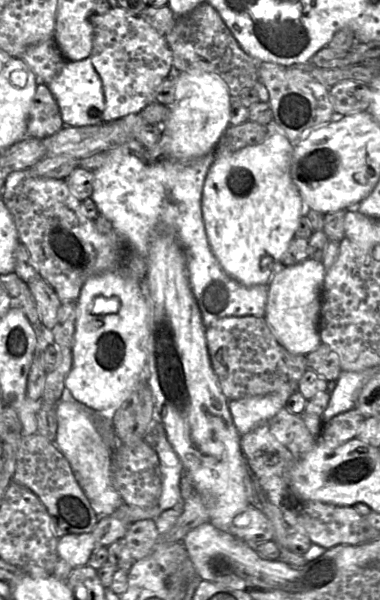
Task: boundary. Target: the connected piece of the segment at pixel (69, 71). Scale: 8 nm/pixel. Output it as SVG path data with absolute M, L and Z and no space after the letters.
M89 58L66 62L60 74L48 85L60 109L66 127L86 127L103 122L105 98L102 81Z

